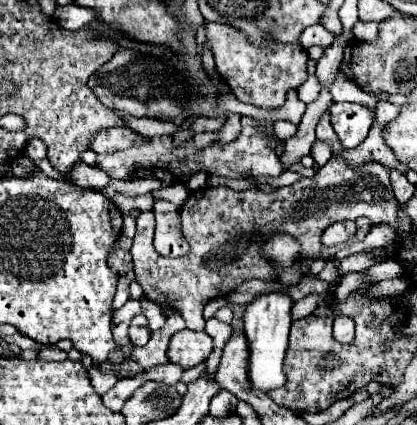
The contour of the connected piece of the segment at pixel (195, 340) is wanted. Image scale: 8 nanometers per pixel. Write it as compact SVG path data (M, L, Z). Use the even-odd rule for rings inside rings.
M183 329L171 337L167 357L171 363L177 363L183 369L189 369L205 361L211 351L213 351L213 339L205 331Z

